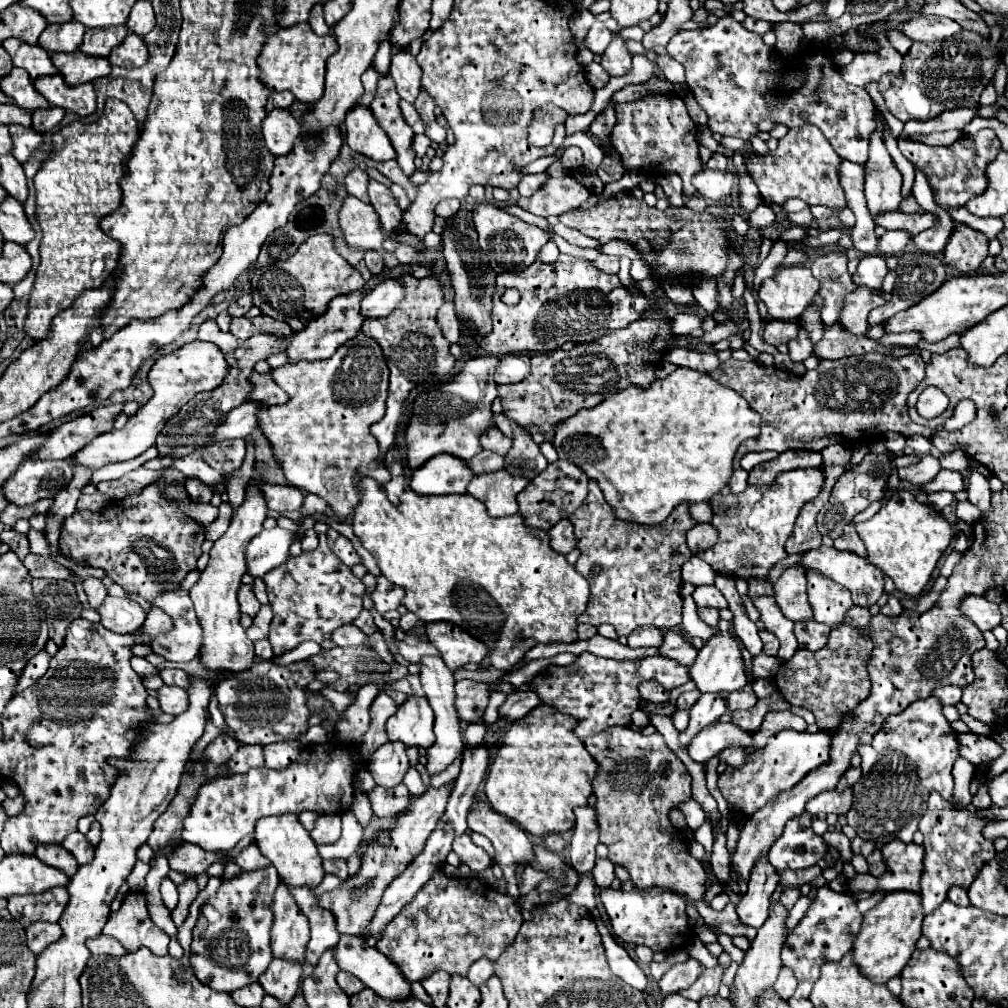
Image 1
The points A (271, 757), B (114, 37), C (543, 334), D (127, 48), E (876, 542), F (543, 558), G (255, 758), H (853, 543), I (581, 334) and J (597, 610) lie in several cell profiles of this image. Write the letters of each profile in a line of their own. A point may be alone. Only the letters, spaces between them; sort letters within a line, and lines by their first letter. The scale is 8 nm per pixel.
A
B
C I
D
E
F
G
H
J

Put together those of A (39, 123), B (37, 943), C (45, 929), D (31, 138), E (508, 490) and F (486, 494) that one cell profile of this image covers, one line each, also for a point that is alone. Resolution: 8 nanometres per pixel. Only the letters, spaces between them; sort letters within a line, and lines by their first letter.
A
B C
D
E F

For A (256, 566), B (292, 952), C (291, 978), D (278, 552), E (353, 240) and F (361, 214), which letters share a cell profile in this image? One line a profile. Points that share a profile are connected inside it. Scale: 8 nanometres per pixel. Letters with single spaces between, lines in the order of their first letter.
A D
B
C
E F

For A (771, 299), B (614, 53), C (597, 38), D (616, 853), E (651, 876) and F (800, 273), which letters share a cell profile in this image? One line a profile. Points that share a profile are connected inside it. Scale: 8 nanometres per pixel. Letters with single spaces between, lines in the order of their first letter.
A F
B
C
D E

